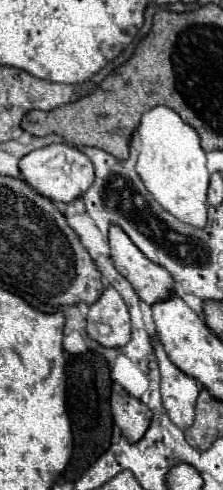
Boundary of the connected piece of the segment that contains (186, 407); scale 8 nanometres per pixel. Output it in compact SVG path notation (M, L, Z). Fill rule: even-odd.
M153 335L151 337L151 345L159 363L159 371L161 371L161 397L163 397L163 407L169 415L169 419L179 427L179 429L187 429L193 423L193 411L195 411L195 401L199 395L199 387L197 381L193 377L189 377L187 373L183 373L181 369L177 369L167 353L163 351L163 345L159 343L159 339Z

